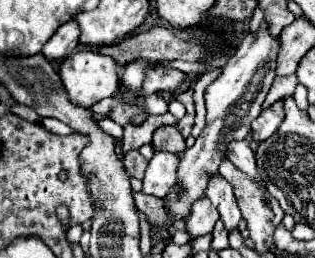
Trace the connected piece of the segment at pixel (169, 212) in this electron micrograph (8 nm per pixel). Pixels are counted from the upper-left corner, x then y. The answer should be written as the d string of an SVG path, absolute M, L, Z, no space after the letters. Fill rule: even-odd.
M265 27L259 33L249 33L241 45L237 47L235 55L223 67L223 73L211 83L205 91L205 105L207 105L207 125L203 133L197 137L191 149L185 149L177 169L177 189L171 189L167 197L159 199L145 193L133 193L137 209L147 217L147 223L153 231L167 231L173 237L175 221L187 219L191 213L191 205L203 197L203 189L207 189L207 177L211 173L219 173L221 161L227 159L227 141L241 141L251 129L251 121L259 117L261 105L271 89L275 79L275 59L277 59L279 43L273 39Z

